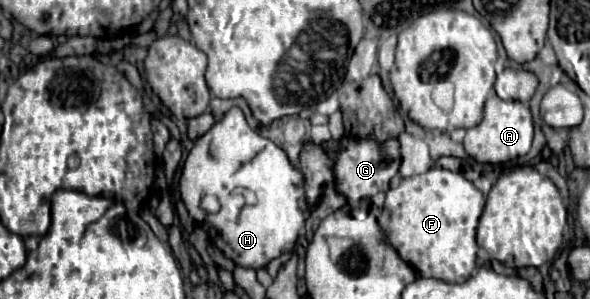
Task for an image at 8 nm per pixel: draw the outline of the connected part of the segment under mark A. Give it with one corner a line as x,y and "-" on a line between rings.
490,96
484,104
484,118
478,126
470,128
464,138
464,150
470,158
482,164
502,164
520,156
526,156
532,144
534,124
528,104
506,102
498,96

